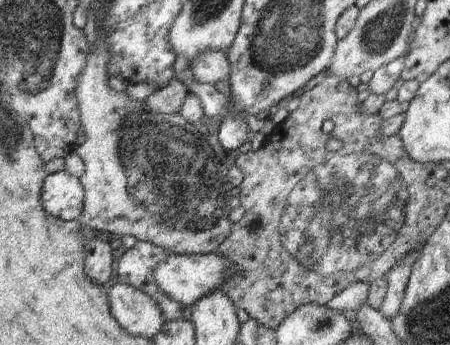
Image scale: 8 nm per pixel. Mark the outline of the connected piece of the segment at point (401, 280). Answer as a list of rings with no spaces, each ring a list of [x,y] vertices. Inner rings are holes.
[[[411,252],[398,262],[384,277],[387,281],[387,292],[379,305],[378,311],[391,320],[400,309],[404,292],[412,271],[412,264],[418,259],[420,252]]]

